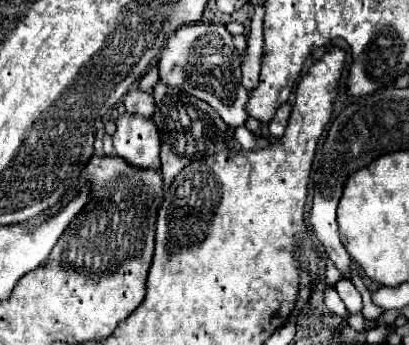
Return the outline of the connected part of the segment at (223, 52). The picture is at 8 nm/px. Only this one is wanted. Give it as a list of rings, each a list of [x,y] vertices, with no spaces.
[[[221,23],[185,25],[167,39],[157,65],[159,81],[209,103],[229,127],[241,127],[249,119],[245,113],[247,89],[241,85],[241,61],[231,33]]]

